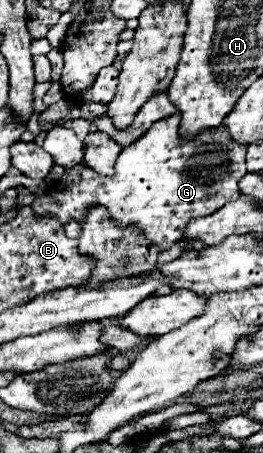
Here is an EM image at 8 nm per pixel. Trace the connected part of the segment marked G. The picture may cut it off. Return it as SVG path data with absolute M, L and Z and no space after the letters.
M174 114L170 120L154 124L142 140L122 148L112 180L98 176L84 164L66 170L56 190L46 192L32 202L34 216L54 216L60 224L68 224L70 220L82 224L92 206L104 206L118 226L132 226L154 246L168 250L182 238L184 228L192 218L210 216L220 204L236 200L240 196L238 180L246 174L246 148L234 142L230 142L228 150L194 154L190 158L180 156L180 148L184 148L186 142L178 134L178 124L180 116Z

